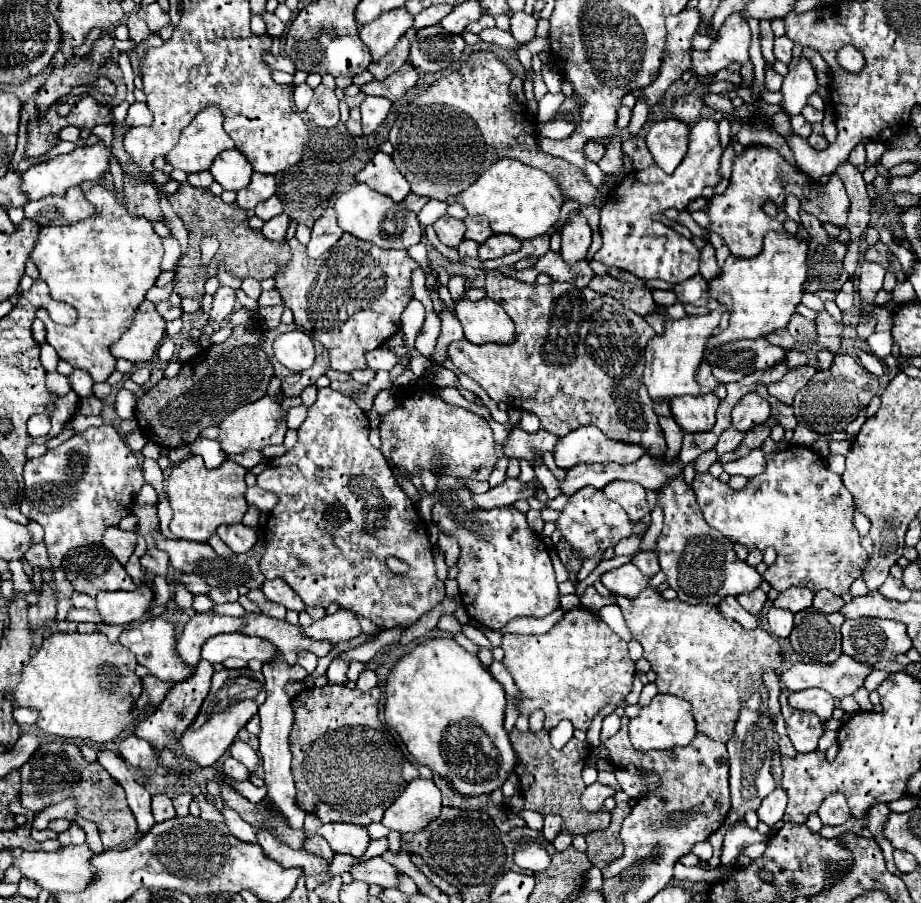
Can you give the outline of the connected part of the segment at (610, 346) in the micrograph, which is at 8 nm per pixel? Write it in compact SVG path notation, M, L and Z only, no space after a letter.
M486 271L486 293L500 303L518 325L518 339L512 345L472 345L470 341L454 341L448 345L448 357L460 373L474 379L496 403L520 407L538 415L540 427L558 437L576 431L582 425L596 425L604 435L616 441L642 445L652 457L666 453L666 439L654 415L654 401L642 385L644 347L654 329L644 317L632 313L614 297L592 289L578 289L572 283L554 281L550 285L522 283L500 271Z

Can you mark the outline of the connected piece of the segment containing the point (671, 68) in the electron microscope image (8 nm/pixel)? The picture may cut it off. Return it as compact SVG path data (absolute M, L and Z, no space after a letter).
M684 9L678 15L666 19L666 55L662 59L662 69L650 87L644 87L640 97L648 107L656 105L664 91L682 77L682 71L690 69L690 39L698 31L700 15L698 9Z

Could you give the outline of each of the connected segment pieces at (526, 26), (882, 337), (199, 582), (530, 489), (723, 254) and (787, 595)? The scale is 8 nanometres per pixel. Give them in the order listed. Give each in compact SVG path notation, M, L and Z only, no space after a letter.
M524 11L514 13L512 15L512 27L510 33L518 43L528 43L534 39L534 31L536 31L536 19Z
M873 333L867 338L866 341L873 354L881 360L891 354L894 341L890 333Z
M182 573L180 581L186 585L186 589L188 589L192 595L200 595L200 593L208 593L208 591L210 591L208 583L206 583L202 577L198 577L198 575L186 575L186 573Z
M506 477L500 485L492 487L490 491L482 495L474 495L474 503L482 509L494 509L494 507L508 507L514 505L518 499L530 499L536 495L536 491L542 485L534 479L530 483L522 483L520 479Z
M710 235L710 243L716 247L716 259L718 259L718 277L722 275L722 269L724 269L724 261L726 257L730 255L726 243L722 243L722 239L718 239L716 235Z
M790 587L790 589L786 589L786 591L782 591L778 595L778 599L774 601L774 605L780 607L780 609L788 609L792 613L798 613L798 611L808 609L812 605L812 597L814 597L814 593L810 589Z

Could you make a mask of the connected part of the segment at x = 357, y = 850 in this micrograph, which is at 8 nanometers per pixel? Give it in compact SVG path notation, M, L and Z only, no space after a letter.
M328 823L318 833L330 843L334 853L348 853L352 857L362 857L370 843L368 829L352 823Z

